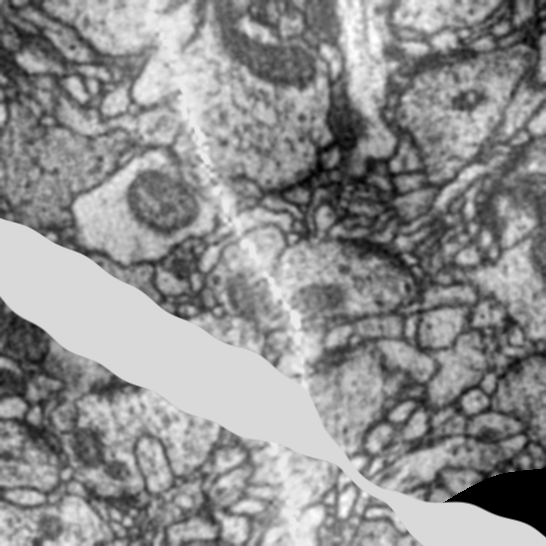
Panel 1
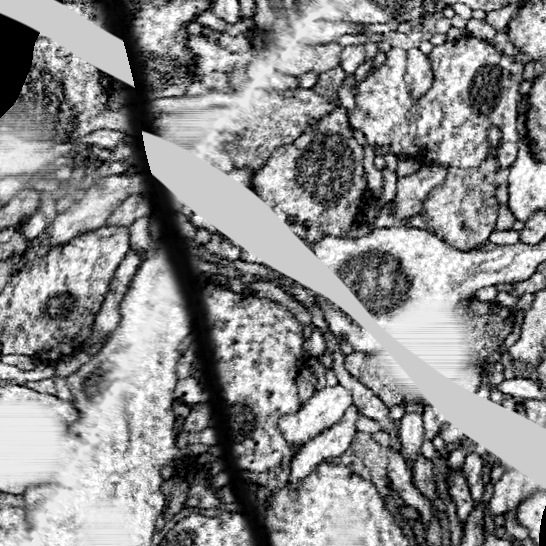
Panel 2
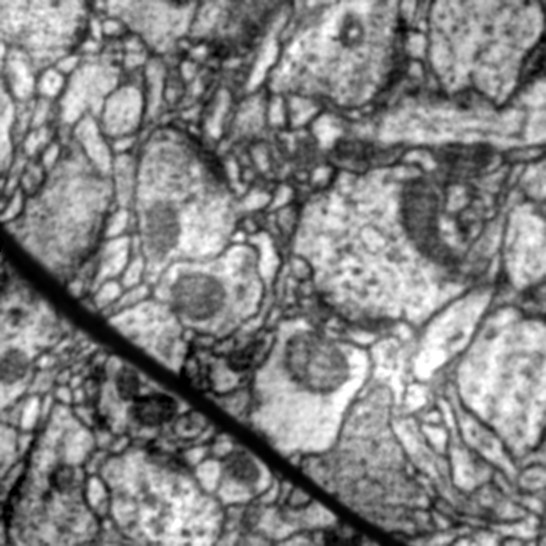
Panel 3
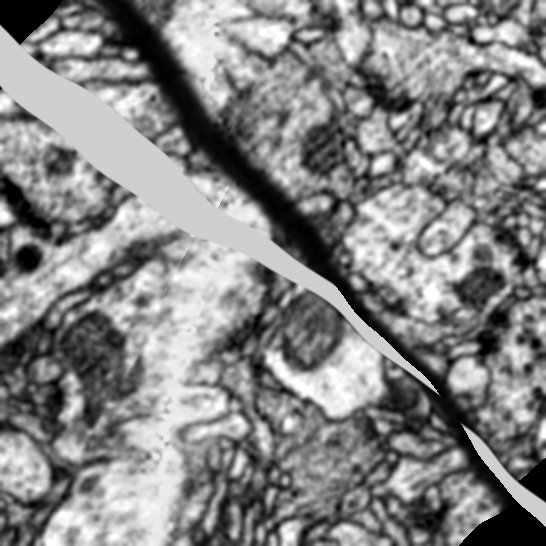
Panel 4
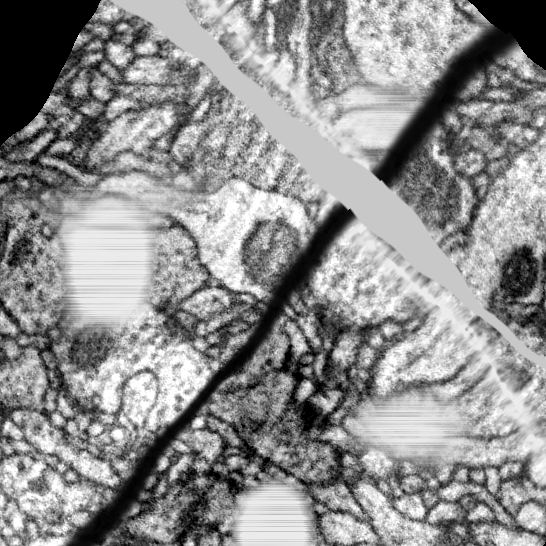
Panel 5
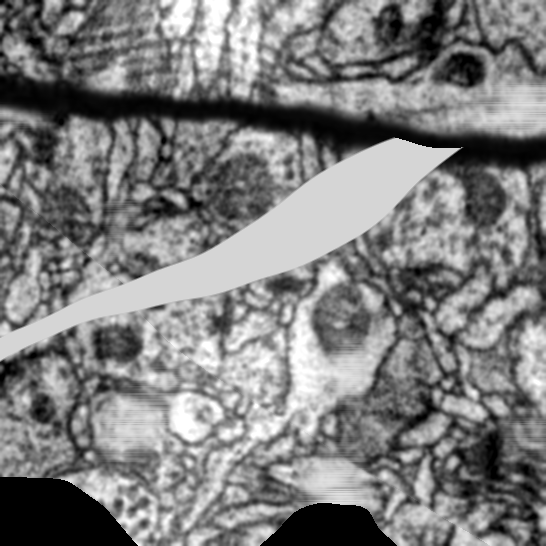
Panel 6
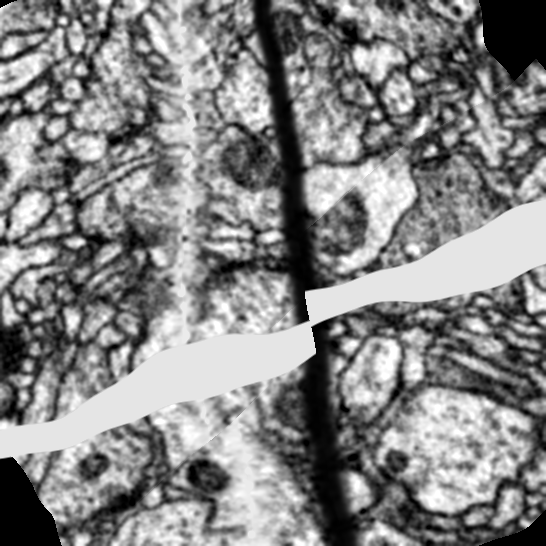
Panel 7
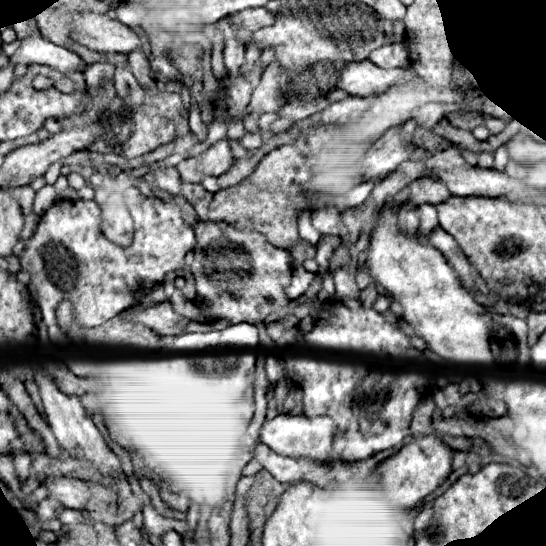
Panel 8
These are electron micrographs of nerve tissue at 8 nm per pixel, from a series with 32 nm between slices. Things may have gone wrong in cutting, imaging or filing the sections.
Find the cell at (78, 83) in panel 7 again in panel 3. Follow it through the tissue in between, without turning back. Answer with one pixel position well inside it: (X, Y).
(31, 179)

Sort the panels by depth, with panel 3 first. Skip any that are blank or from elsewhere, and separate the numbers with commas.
3, 1, 4, 7, 5, 8, 2, 6

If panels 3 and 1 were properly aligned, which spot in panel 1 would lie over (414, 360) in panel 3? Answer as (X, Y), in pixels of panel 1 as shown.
(152, 98)

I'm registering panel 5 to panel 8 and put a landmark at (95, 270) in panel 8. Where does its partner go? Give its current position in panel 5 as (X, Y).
(124, 346)

